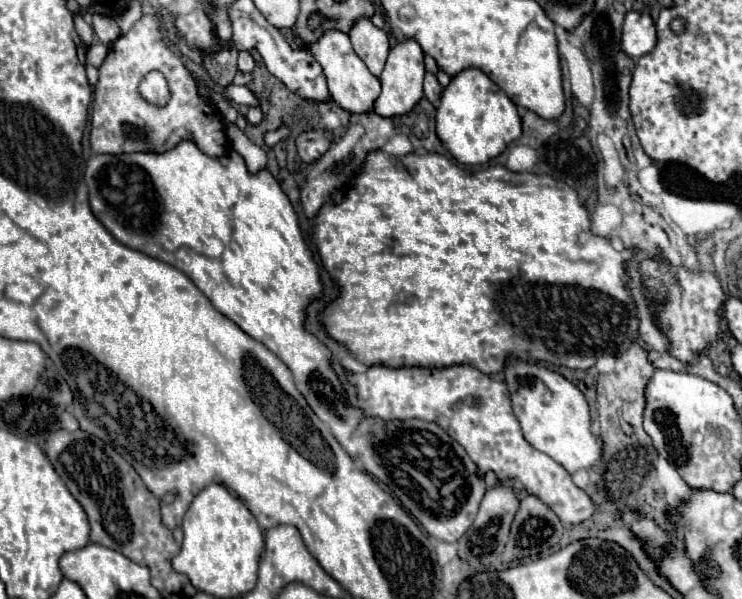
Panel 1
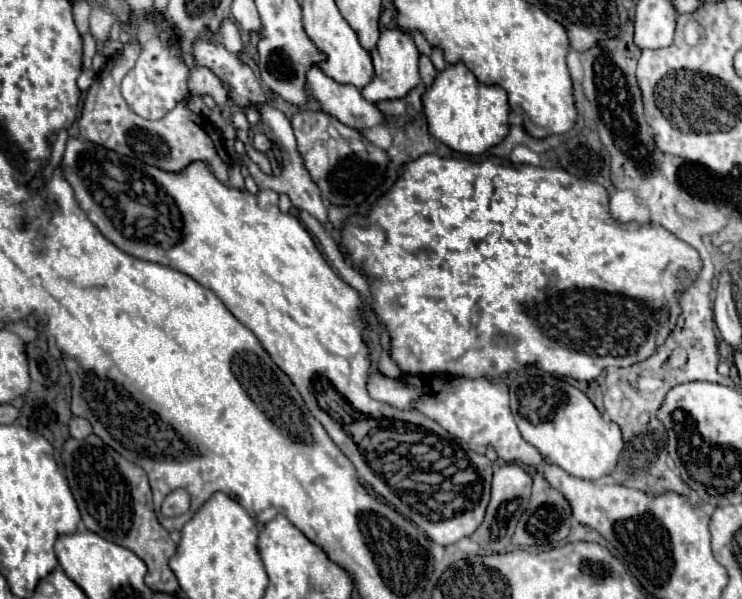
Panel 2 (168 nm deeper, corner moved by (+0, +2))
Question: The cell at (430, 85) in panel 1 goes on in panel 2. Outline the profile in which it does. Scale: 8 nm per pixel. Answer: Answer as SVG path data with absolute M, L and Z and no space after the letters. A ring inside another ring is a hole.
M421 54L421 58L419 58L419 74L421 74L421 78L423 78L423 84L425 84L425 86L431 86L431 84L433 84L433 80L435 80L435 76L437 76L435 66L431 64L429 56L425 56L425 54Z

